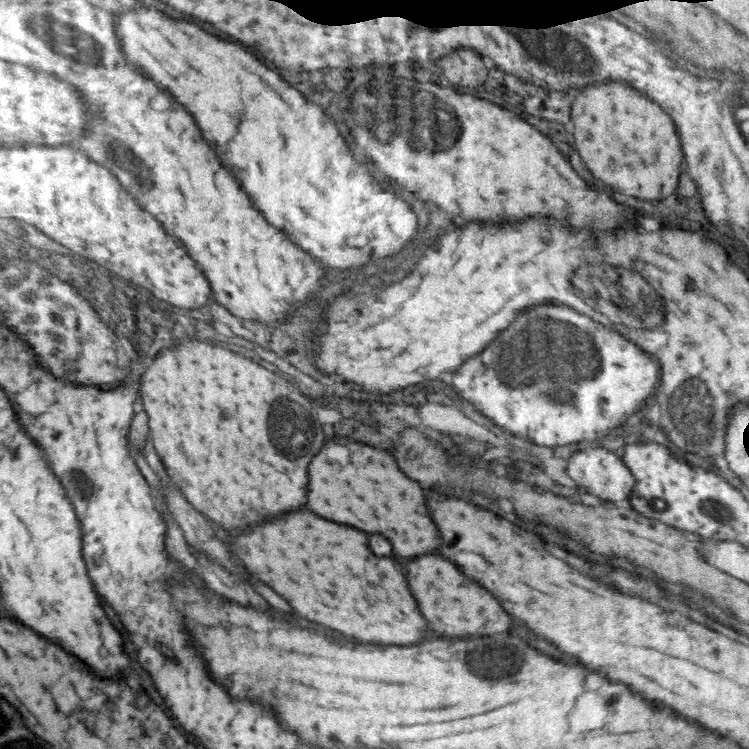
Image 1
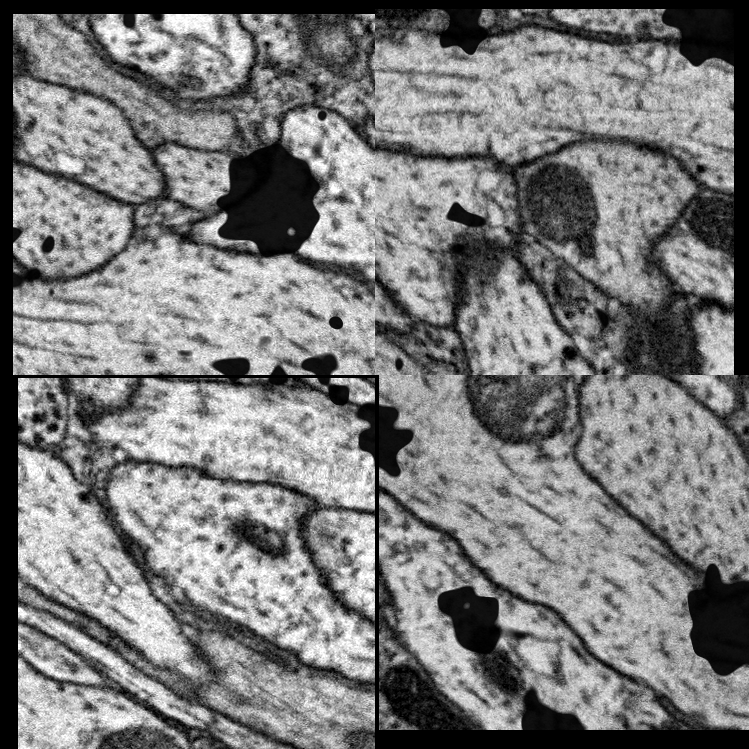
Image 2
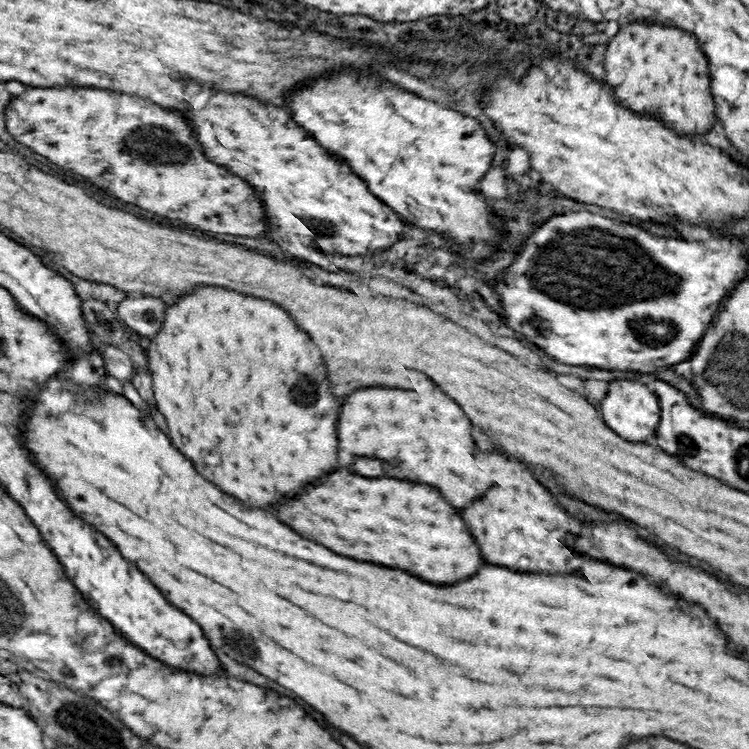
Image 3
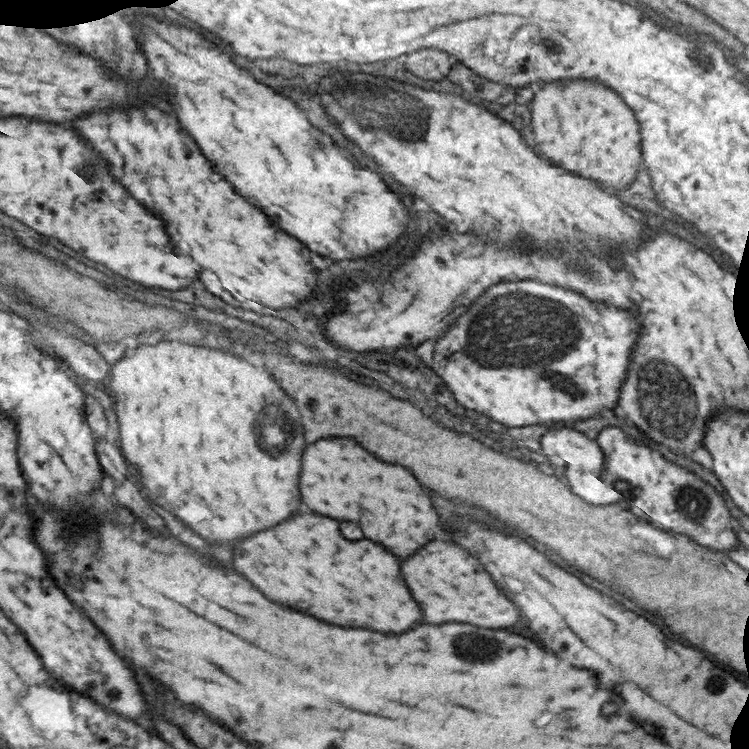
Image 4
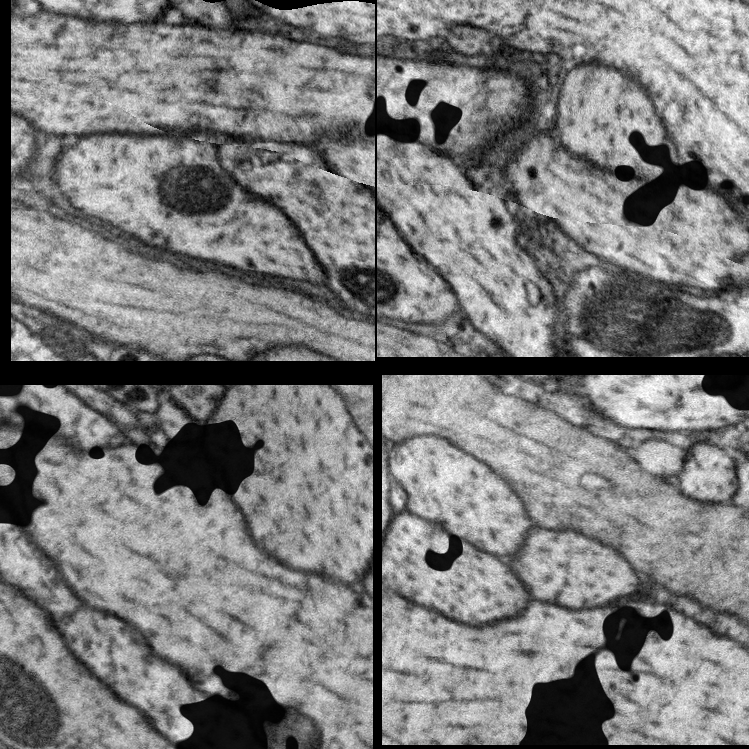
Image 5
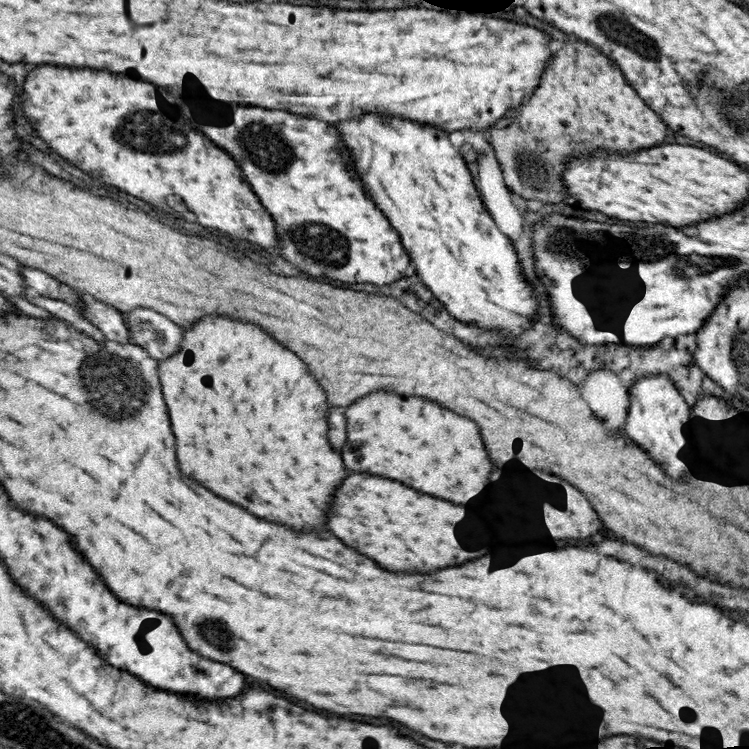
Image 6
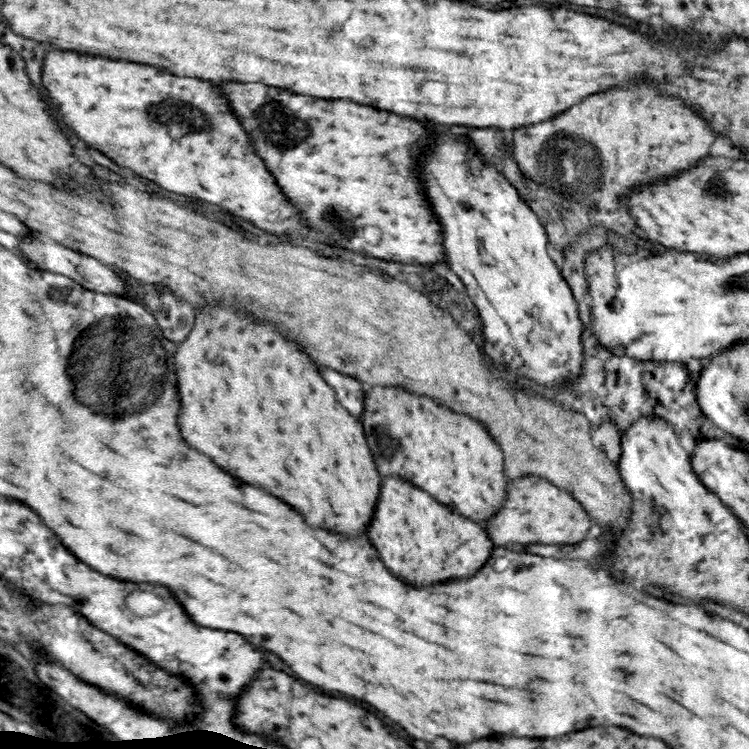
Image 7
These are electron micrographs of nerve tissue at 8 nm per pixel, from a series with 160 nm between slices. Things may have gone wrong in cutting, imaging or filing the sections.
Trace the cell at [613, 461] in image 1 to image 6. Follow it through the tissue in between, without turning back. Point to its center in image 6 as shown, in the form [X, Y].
[658, 419]

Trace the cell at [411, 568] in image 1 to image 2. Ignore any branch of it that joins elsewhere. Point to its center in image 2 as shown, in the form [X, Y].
[208, 181]

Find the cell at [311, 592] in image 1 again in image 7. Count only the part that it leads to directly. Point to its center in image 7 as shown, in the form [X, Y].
[422, 544]

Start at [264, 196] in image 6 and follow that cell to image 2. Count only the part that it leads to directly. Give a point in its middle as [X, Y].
[399, 219]

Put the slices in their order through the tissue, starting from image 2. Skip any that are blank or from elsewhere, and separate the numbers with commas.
2, 7, 6, 5, 3, 4, 1

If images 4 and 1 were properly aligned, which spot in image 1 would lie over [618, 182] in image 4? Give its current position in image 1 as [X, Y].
[656, 207]

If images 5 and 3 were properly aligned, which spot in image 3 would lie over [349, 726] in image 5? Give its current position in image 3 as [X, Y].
[290, 645]

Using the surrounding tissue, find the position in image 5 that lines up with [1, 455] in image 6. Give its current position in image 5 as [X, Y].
[52, 556]

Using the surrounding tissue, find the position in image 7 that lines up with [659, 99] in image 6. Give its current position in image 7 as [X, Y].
[712, 101]

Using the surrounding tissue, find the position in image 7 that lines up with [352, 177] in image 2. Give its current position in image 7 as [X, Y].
[690, 514]

